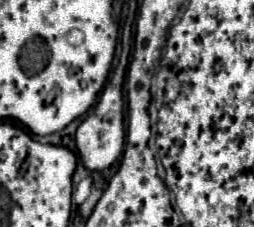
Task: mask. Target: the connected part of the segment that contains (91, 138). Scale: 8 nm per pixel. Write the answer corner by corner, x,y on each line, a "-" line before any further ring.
119,62
117,68
113,70
105,90
99,96
99,102
95,104
95,108
91,110
91,114
87,114
87,118
81,122
81,126
77,128
77,150
79,150
79,160
85,164
87,170
105,170
109,168
119,154
123,152
123,144
125,144
125,128
123,128
123,92
121,92
121,84
123,84
123,74
125,74
125,62

